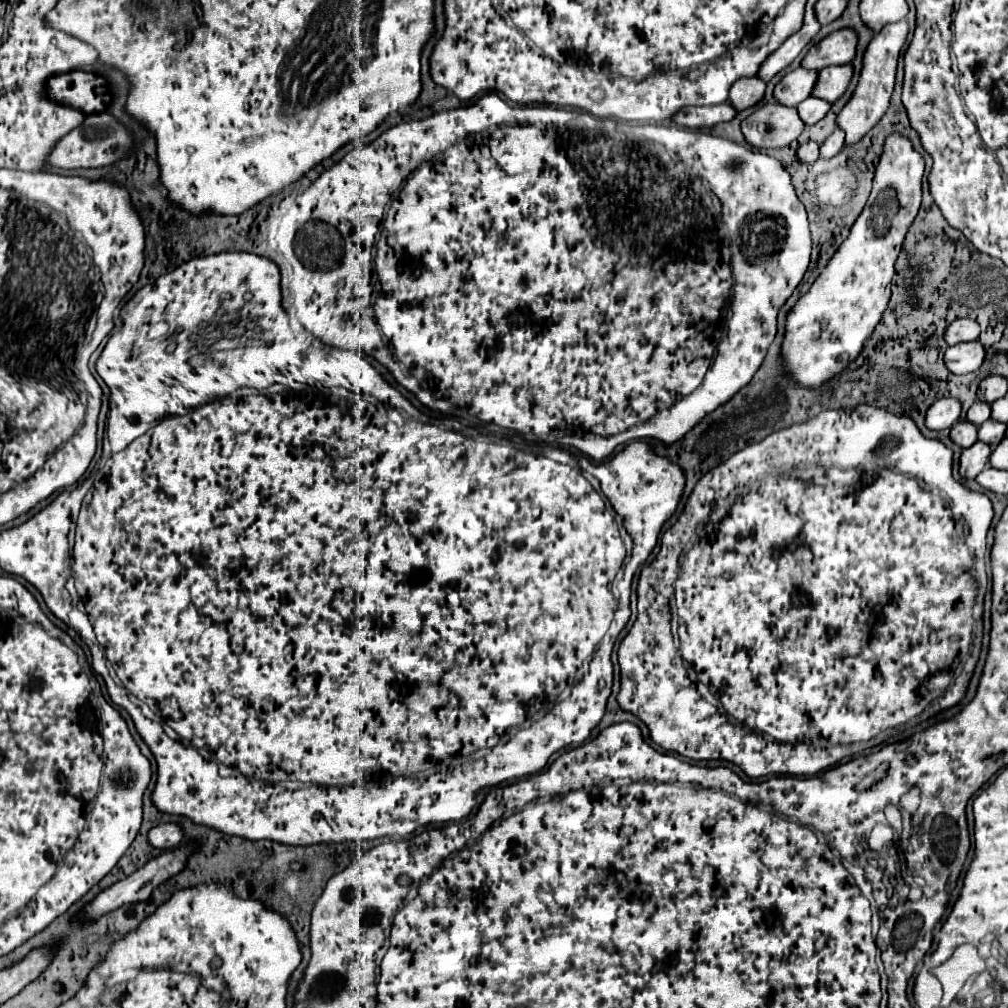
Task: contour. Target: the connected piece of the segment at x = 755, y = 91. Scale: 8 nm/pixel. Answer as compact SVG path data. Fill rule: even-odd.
M745 77L745 79L737 79L731 85L727 101L741 111L757 105L763 99L763 93L765 93L765 81L761 81L759 77Z

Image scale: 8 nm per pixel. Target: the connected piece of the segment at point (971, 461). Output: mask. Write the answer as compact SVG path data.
M977 441L969 449L963 449L961 465L959 465L961 477L963 479L975 479L987 467L989 455L991 455L991 447L985 445L983 441Z

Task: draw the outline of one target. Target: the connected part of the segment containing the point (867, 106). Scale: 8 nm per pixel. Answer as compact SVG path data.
M903 19L899 23L883 27L867 45L867 49L863 53L863 67L859 73L859 83L857 83L851 99L845 103L845 107L839 111L839 115L835 119L837 127L841 131L845 131L845 145L857 143L885 115L885 111L889 107L891 93L893 93L893 85L895 85L895 71L897 71L899 53L901 53L905 39L907 39L907 33L909 33L909 25Z

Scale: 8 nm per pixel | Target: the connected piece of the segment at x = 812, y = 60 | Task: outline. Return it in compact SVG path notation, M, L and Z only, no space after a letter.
M851 29L833 31L819 43L811 45L811 49L801 61L801 67L819 71L829 65L851 63L855 57L855 47L857 47L857 35Z

